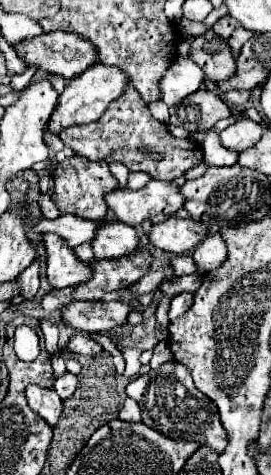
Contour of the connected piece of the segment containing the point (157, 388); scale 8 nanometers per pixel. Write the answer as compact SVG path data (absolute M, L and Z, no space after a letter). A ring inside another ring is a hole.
M166 362L156 370L140 374L128 384L126 394L140 404L142 422L158 430L160 434L174 440L214 446L218 454L226 450L226 430L218 420L218 408L194 386L190 370L186 370L186 366L182 366L180 362Z

